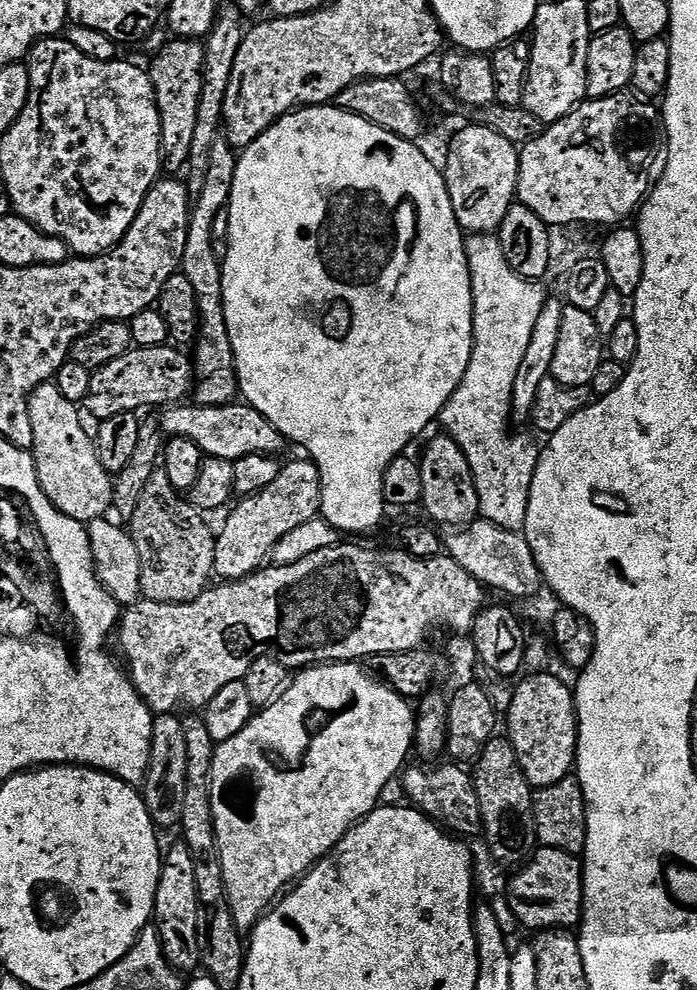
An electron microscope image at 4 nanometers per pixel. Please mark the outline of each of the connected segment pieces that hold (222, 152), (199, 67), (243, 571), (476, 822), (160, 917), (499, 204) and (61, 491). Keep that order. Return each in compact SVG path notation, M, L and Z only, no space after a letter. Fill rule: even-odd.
M227 139L217 140L216 145L210 150L202 194L195 197L190 208L186 250L180 263L183 276L190 278L190 286L194 286L194 294L198 298L200 331L194 341L196 353L191 353L190 359L194 373L194 400L202 406L231 404L240 396L234 346L230 346L222 302L222 256L219 251L216 253L216 223L219 220L221 223L228 207L230 190L234 186L237 159L237 149L233 148Z
M172 38L155 53L156 61L150 67L152 85L156 95L156 105L162 126L162 164L169 173L176 174L180 167L190 161L190 150L194 146L194 126L198 123L198 102L202 98L202 78L204 77L204 46L199 39L185 40Z
M311 460L285 463L278 478L256 495L243 497L216 536L217 577L224 582L244 580L265 567L274 546L303 523L317 519L321 508L321 474Z
M447 763L430 770L407 767L403 773L402 781L404 780L404 790L411 799L409 801L429 819L441 821L453 833L458 832L456 834L461 837L481 837L483 824L481 822L481 808L478 806L476 798L475 779L469 771L468 773L464 772L461 765Z
M176 842L172 849L165 851L160 865L154 927L160 933L166 958L172 967L181 974L192 974L202 964L202 925L198 886L194 879L194 858L182 842ZM195 968L197 968L195 970ZM192 972L192 973L188 973Z
M472 122L457 133L453 139L453 144L450 146L450 154L443 174L450 194L450 202L454 206L454 214L465 233L486 232L492 234L499 229L500 223L504 221L506 214L512 209L516 200L519 169L520 153L517 145L512 144L506 138L502 138L502 134L498 134L494 129L487 128L485 124Z
M52 382L38 386L34 390L34 394L28 399L28 409L30 410L30 426L34 426L34 442L30 451L32 460L36 464L38 482L46 498L50 498L50 502L62 514L80 521L85 526L91 524L93 520L107 517L108 508L110 512L113 507L114 476L106 470L106 466L102 466L93 433L87 432L83 422L80 421L81 409L71 404L66 398L62 398L62 394Z

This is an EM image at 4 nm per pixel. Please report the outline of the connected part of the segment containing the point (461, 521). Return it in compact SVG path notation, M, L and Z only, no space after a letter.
M447 434L439 435L425 446L424 457L418 460L422 474L422 508L428 511L427 519L433 525L445 524L445 529L459 530L478 519L480 499L470 462L466 462L466 454L462 454L462 446Z

